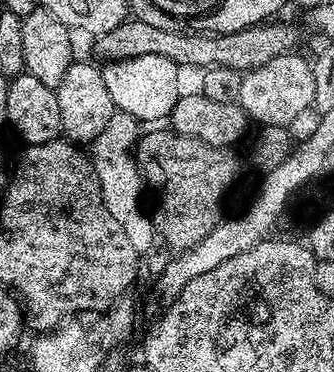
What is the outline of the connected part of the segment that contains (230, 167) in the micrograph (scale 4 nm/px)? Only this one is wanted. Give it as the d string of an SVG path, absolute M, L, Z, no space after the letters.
M151 129L148 133L140 134L134 148L133 154L135 160L139 163L139 170L143 172L143 181L144 184L149 188L152 187L155 190L155 211L153 210L153 222L155 225L155 230L157 232L158 238L160 240L163 239L168 243L169 246L175 247L174 250L176 252L186 251L188 247L196 247L198 243L204 237L209 234L216 225L221 222L224 218L225 212L223 212L223 202L227 199L227 194L230 193L231 190L234 189L235 186L239 183L239 178L243 175L243 163L238 159L234 154L236 153L234 150L228 149L226 147L214 147L213 145L205 145L201 141L197 141L193 137L185 137L184 135L179 135L175 131L170 129L164 129L164 131L155 131L159 129Z

